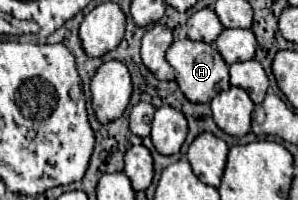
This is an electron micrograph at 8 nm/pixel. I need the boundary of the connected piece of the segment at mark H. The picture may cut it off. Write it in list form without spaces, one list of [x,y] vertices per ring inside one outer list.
[[[176,37],[174,43],[166,51],[166,59],[176,71],[176,81],[182,89],[182,93],[190,101],[210,101],[218,91],[228,89],[230,75],[228,75],[228,63],[222,59],[222,55],[204,41],[192,41],[188,37]]]

